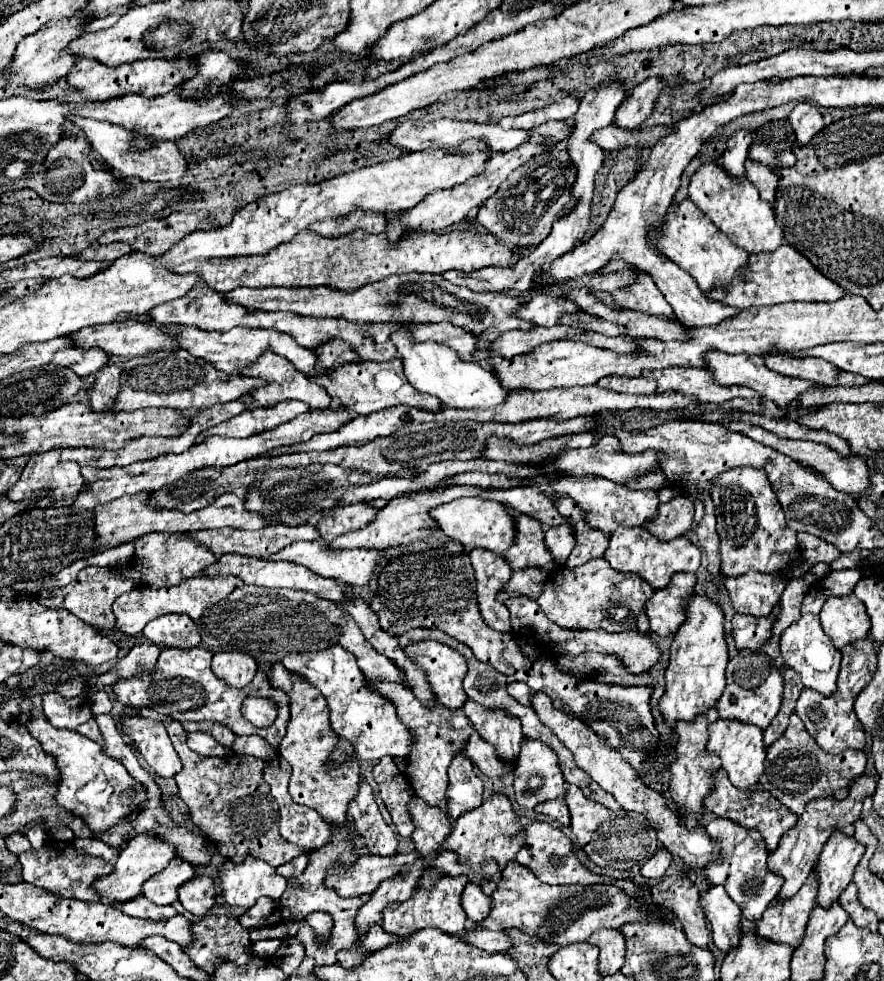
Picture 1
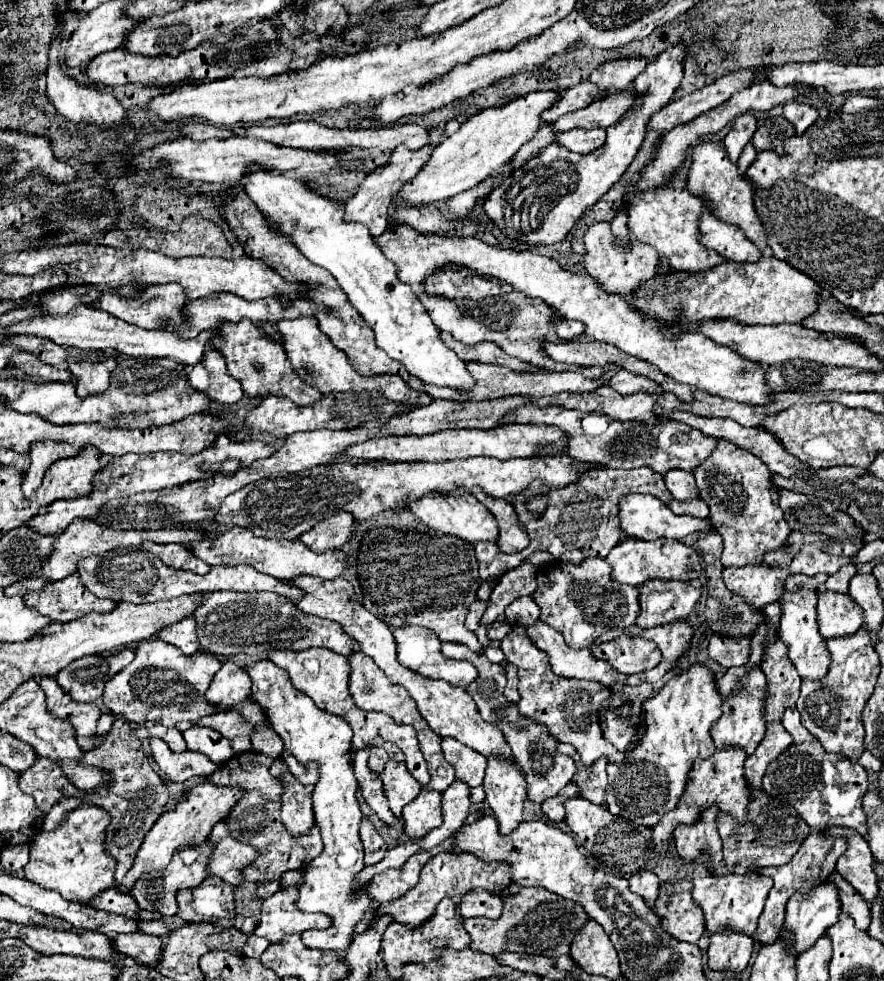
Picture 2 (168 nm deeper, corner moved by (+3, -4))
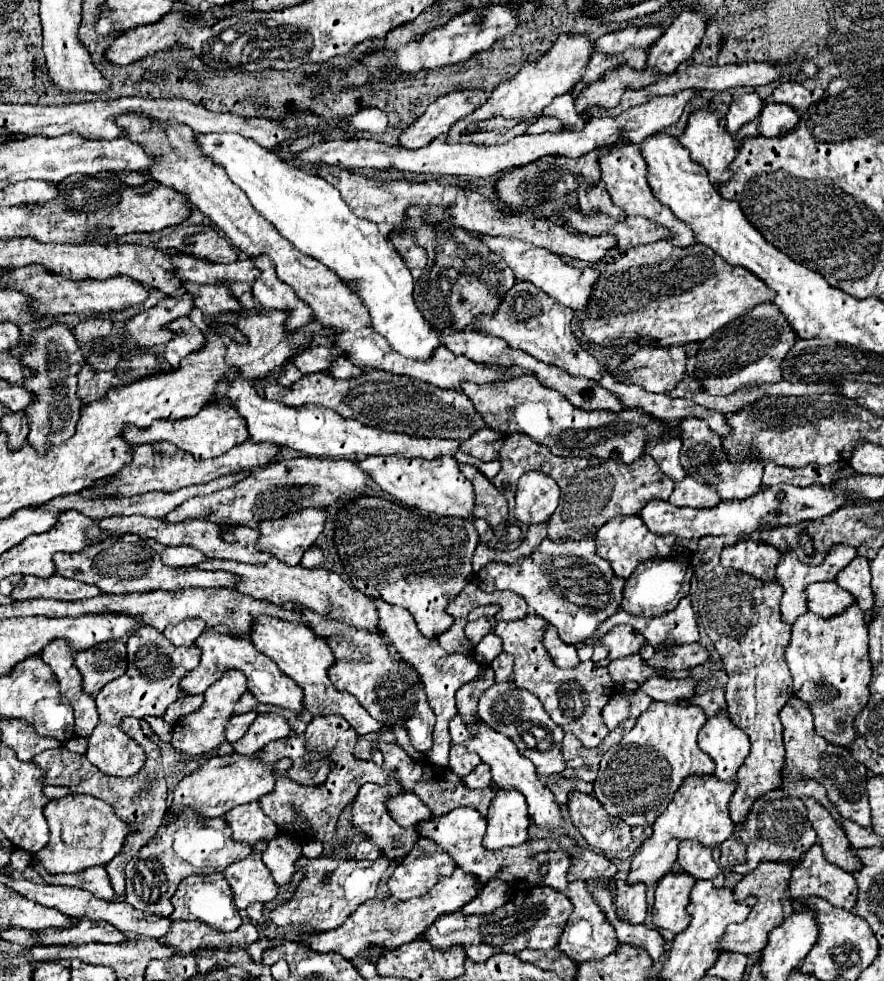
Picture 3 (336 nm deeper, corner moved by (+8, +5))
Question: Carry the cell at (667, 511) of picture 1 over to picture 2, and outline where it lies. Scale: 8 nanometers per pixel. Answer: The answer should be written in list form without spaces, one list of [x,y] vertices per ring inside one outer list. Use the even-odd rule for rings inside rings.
[[[697,497],[693,501],[677,501],[673,499],[669,503],[669,509],[675,513],[675,515],[693,515],[693,517],[709,517],[709,505]]]

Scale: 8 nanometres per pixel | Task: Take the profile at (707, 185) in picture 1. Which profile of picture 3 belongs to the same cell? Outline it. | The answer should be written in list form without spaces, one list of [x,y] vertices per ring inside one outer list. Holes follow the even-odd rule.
[[[706,110],[694,112],[688,118],[686,132],[680,136],[680,144],[690,152],[690,158],[708,172],[708,178],[716,188],[720,188],[724,182],[732,178],[730,164],[736,156],[736,146],[734,146],[734,138],[726,132],[726,128],[720,124],[720,118],[716,114],[706,112]]]

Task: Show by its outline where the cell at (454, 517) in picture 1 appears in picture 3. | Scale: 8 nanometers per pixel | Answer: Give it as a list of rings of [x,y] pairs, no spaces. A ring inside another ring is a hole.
[[[362,456],[360,458],[360,466],[364,466],[364,470],[368,474],[372,474],[372,480],[390,496],[394,496],[398,502],[410,506],[410,508],[418,508],[436,516],[452,516],[452,518],[470,518],[472,510],[474,510],[474,490],[472,484],[468,482],[468,478],[464,478],[464,474],[458,468],[458,462],[450,456],[444,458],[434,458],[434,460],[424,460],[424,458],[398,458],[398,456]]]

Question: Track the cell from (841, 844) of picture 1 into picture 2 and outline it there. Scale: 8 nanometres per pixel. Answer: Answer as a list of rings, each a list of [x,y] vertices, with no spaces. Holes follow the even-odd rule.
[[[825,881],[817,887],[813,887],[813,891],[805,893],[805,895],[795,895],[789,899],[787,907],[785,907],[785,923],[781,927],[781,937],[785,937],[787,933],[793,935],[795,945],[789,949],[791,955],[801,955],[807,949],[811,949],[815,945],[815,941],[833,925],[837,923],[837,915],[841,913],[841,905],[839,905],[839,895],[837,889]]]

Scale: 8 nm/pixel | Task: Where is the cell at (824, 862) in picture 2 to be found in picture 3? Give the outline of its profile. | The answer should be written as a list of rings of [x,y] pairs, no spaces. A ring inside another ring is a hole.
[[[764,862],[760,864],[756,870],[752,870],[752,874],[746,874],[734,888],[734,896],[736,900],[744,900],[746,896],[754,894],[758,896],[750,916],[742,922],[742,924],[732,924],[728,926],[724,938],[720,940],[722,950],[734,950],[734,952],[744,952],[744,954],[754,954],[764,950],[764,946],[768,944],[768,934],[774,926],[780,926],[780,922],[784,920],[784,892],[788,888],[788,882],[792,878],[792,870],[800,864],[798,862]]]

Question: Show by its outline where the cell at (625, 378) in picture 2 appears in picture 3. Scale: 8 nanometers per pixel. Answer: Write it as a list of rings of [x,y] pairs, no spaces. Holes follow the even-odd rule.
[[[682,346],[640,348],[620,368],[628,372],[628,384],[638,384],[648,392],[670,392],[678,386],[686,372],[686,352]]]

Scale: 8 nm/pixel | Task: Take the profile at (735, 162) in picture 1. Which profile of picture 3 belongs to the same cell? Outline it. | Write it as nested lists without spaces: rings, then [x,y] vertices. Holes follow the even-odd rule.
[[[756,92],[742,94],[730,106],[730,112],[726,116],[726,130],[734,136],[740,130],[740,126],[752,122],[760,114],[762,106],[764,106],[764,102],[758,98]]]

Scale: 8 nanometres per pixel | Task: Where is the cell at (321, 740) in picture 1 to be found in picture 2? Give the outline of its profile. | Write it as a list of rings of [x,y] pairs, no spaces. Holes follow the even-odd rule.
[[[269,659],[251,661],[249,665],[245,665],[245,671],[253,679],[253,701],[265,711],[271,727],[283,739],[285,749],[291,751],[297,757],[297,761],[317,761],[321,767],[321,779],[315,785],[311,797],[315,823],[319,825],[325,849],[305,869],[305,883],[299,887],[297,909],[325,913],[333,919],[333,927],[329,927],[327,931],[305,931],[301,935],[303,943],[309,949],[321,951],[347,949],[351,945],[351,933],[355,925],[361,921],[363,913],[371,903],[371,899],[367,895],[361,895],[361,891],[357,891],[355,885],[355,877],[365,865],[363,845],[359,839],[361,809],[355,797],[359,783],[353,775],[353,765],[349,765],[353,731],[341,717],[321,711],[305,693],[297,691],[291,685],[289,673],[281,671]]]

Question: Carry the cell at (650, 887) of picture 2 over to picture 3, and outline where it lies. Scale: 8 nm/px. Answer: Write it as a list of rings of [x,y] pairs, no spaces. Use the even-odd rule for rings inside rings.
[[[628,872],[616,874],[616,886],[618,886],[618,894],[614,904],[618,908],[618,914],[632,924],[644,922],[648,910],[646,886],[640,882],[636,886],[628,886]]]

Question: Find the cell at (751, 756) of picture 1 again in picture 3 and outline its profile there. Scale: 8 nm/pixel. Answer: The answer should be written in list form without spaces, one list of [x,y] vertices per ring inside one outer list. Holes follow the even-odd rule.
[[[714,774],[708,778],[688,778],[676,792],[676,798],[652,824],[652,836],[644,840],[638,854],[632,860],[628,882],[644,882],[646,886],[656,884],[666,872],[672,870],[678,854],[678,842],[684,838],[696,838],[704,846],[722,844],[736,828],[728,814],[728,802],[736,790],[736,782],[720,782]]]

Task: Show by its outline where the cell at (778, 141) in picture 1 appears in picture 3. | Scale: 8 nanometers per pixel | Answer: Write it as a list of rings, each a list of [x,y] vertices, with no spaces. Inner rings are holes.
[[[768,102],[758,116],[758,130],[762,136],[780,136],[790,132],[796,122],[798,114],[790,106]]]

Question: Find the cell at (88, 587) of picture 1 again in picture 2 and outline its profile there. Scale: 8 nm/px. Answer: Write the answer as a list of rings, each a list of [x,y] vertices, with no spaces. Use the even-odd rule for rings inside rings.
[[[77,573],[55,583],[47,583],[41,591],[27,593],[23,601],[39,613],[47,615],[51,621],[61,623],[79,619],[89,611],[109,613],[117,605],[111,599],[99,599],[91,591],[85,591],[85,587],[81,587],[81,581],[77,579]]]

